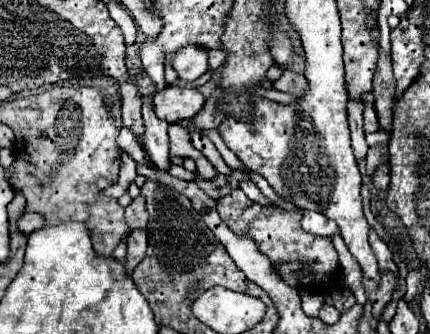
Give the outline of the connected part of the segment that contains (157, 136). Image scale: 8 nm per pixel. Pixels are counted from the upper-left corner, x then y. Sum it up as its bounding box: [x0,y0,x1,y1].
[143,95,171,173]

